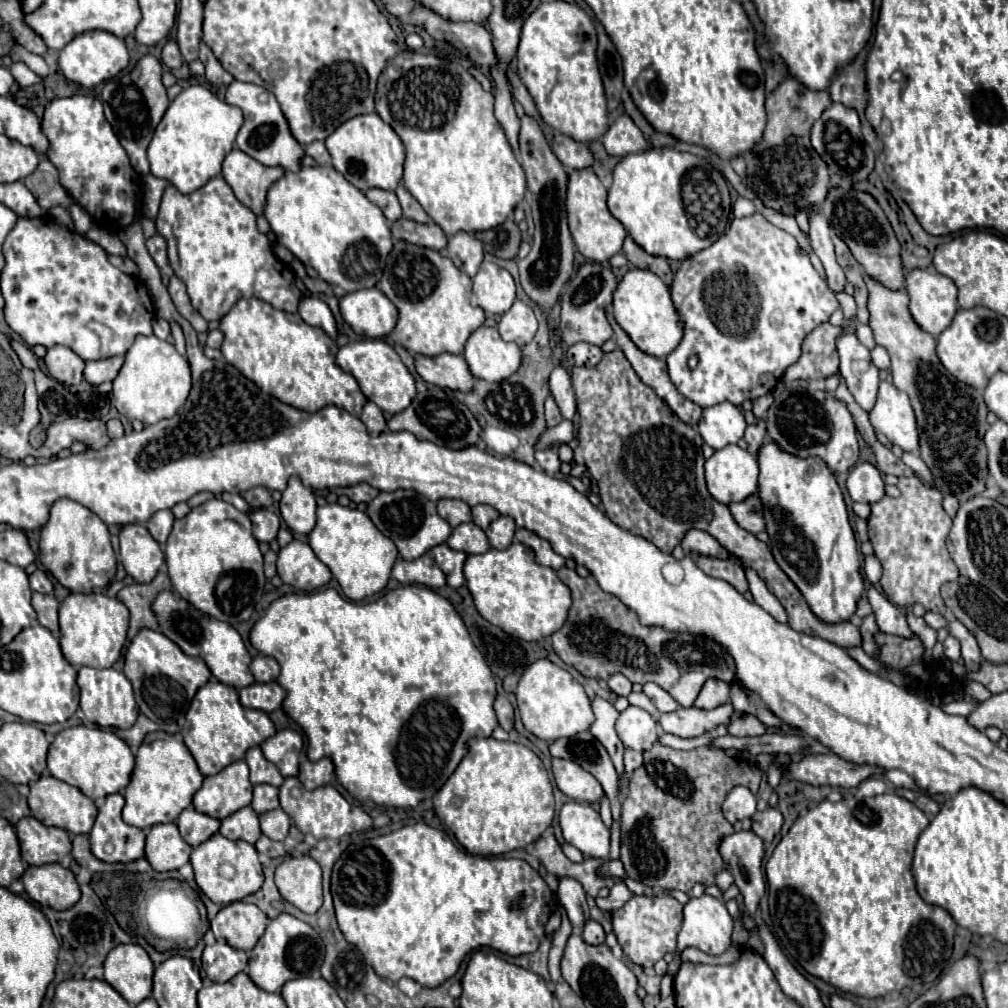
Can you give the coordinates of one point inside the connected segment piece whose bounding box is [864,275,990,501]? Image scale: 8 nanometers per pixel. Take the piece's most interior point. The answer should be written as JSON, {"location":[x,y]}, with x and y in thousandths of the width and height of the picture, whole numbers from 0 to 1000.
{"location":[943,427]}

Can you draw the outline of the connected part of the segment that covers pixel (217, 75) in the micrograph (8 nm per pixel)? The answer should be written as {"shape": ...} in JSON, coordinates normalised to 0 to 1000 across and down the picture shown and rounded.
{"shape":[[[202,41],[198,43],[198,61],[204,64],[204,78],[210,84],[226,84],[232,80],[232,76],[220,68],[220,64],[216,63],[216,59],[212,57],[212,53],[208,51],[206,45],[202,45]]]}

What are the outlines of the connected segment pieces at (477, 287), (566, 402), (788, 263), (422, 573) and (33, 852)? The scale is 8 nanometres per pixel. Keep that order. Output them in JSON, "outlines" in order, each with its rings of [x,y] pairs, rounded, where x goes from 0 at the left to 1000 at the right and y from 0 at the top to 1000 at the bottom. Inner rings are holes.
{"outlines":[[[[480,259],[470,275],[468,293],[468,301],[478,305],[484,313],[498,313],[512,297],[512,281],[502,267]]],[[[552,362],[552,366],[546,372],[546,388],[558,408],[560,416],[569,416],[571,412],[571,398],[569,398],[569,386],[565,380],[565,372],[558,362]]],[[[754,211],[728,217],[708,243],[679,257],[665,287],[667,299],[679,316],[679,334],[661,356],[663,370],[673,388],[696,404],[708,404],[718,398],[736,404],[736,398],[764,390],[778,368],[794,356],[798,334],[833,307],[829,293],[808,267],[804,255],[794,251],[792,239],[784,231],[762,221]],[[687,350],[694,354],[688,368],[685,368],[681,360]]],[[[419,551],[411,557],[395,557],[389,564],[389,572],[399,580],[421,580],[427,584],[435,584],[442,580],[442,572],[437,563],[429,557],[427,551]]],[[[24,811],[16,816],[16,826],[22,842],[22,852],[28,858],[62,856],[71,844],[71,832],[63,822],[46,820],[34,811]]]]}

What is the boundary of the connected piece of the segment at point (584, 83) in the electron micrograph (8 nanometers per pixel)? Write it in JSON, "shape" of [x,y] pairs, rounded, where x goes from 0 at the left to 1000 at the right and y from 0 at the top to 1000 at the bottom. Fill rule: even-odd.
{"shape":[[[538,3],[518,25],[514,72],[542,124],[575,142],[587,142],[605,128],[601,94],[591,61],[591,29],[571,3]]]}

